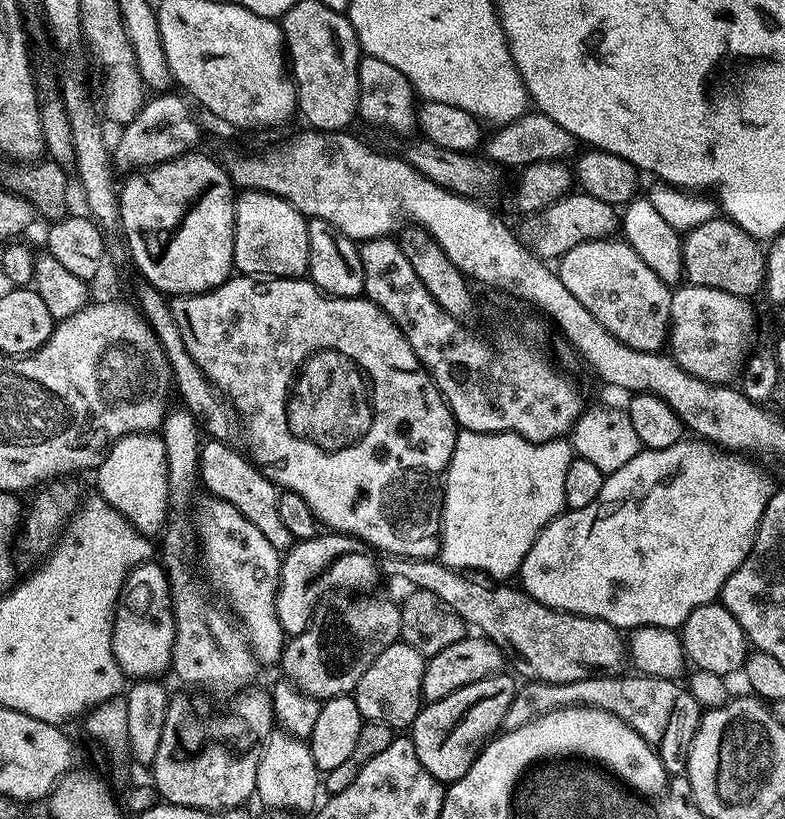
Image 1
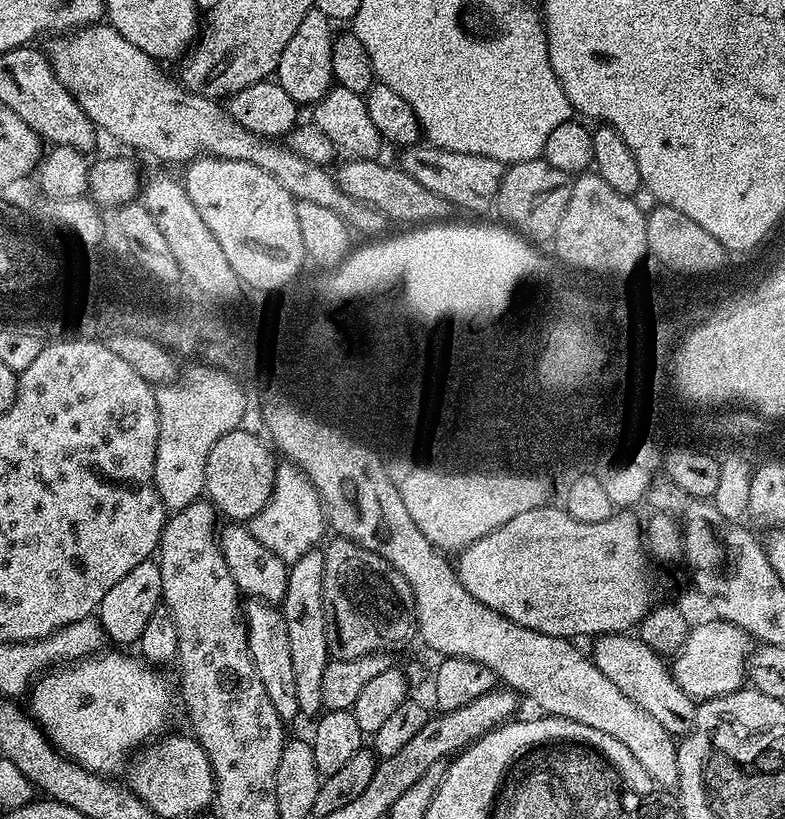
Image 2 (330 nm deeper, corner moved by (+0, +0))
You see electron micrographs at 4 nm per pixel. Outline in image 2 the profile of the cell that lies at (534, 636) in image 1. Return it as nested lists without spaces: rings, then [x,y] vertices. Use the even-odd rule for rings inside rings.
[[[610,632],[597,636],[591,641],[590,659],[596,663],[598,670],[634,702],[650,718],[662,725],[673,738],[683,738],[691,732],[696,717],[697,701],[686,695],[682,686],[672,676],[672,669],[665,657],[643,643],[639,635],[624,632]]]

